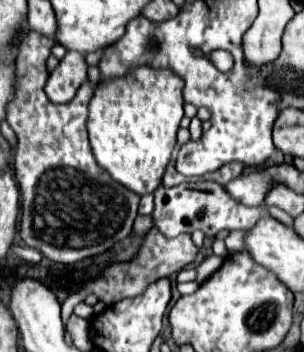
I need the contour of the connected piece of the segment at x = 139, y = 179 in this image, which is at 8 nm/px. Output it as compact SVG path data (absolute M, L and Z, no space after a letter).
M139 66L125 78L103 80L89 102L87 130L97 164L137 196L151 194L161 186L183 118L181 86L181 78L171 70Z

